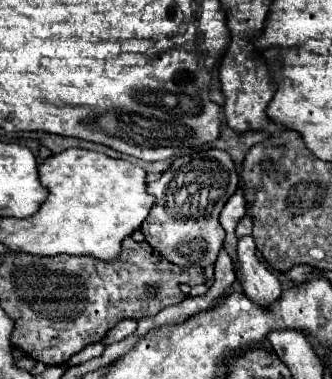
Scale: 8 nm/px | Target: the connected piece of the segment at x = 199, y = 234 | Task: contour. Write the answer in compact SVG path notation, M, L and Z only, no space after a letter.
M207 149L177 157L155 183L147 185L147 193L155 197L155 205L141 225L145 241L175 265L213 265L225 239L219 213L237 187L239 175L227 151Z

